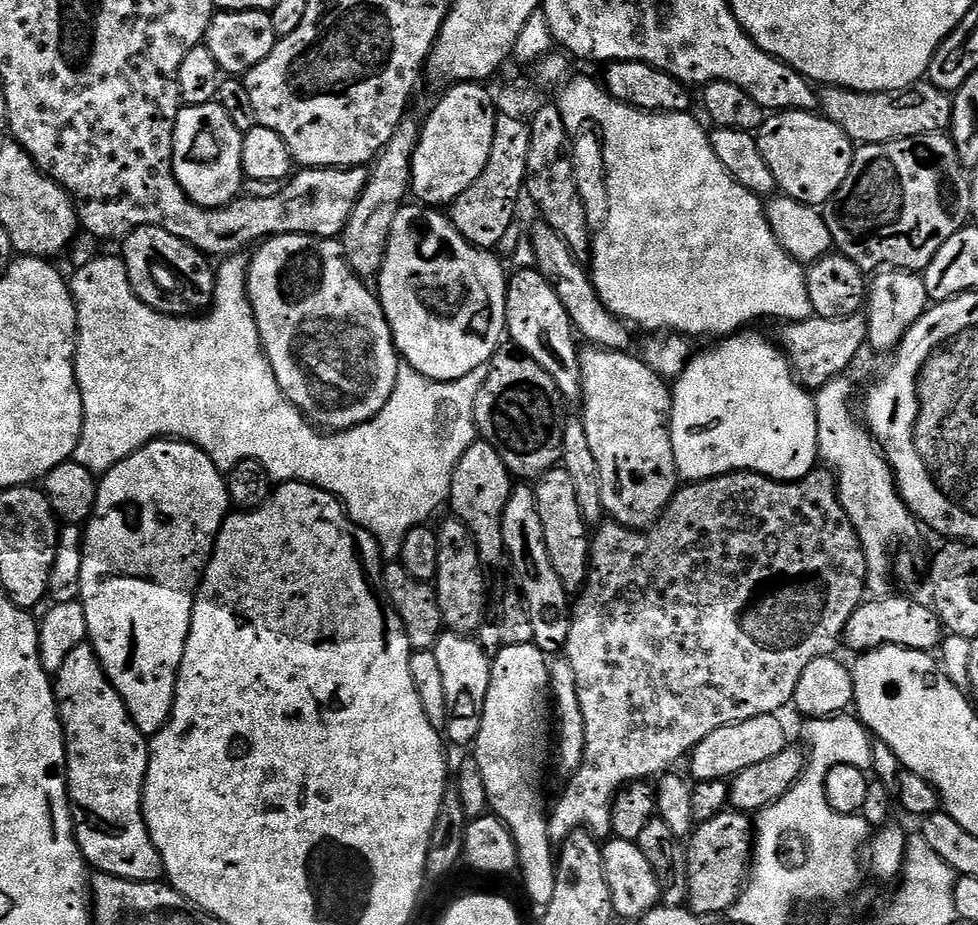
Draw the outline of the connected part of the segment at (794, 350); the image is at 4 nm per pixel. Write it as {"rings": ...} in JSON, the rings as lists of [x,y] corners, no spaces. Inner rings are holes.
{"rings":[[[814,314],[809,320],[781,323],[779,328],[778,343],[792,363],[797,380],[809,390],[826,386],[834,377],[845,375],[868,342],[868,317],[864,314],[846,318],[822,318]]]}

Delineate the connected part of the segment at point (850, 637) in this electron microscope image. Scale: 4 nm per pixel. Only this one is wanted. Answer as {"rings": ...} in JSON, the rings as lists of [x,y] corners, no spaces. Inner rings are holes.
{"rings":[[[880,594],[875,598],[865,599],[863,604],[858,605],[844,627],[843,643],[849,644],[856,654],[870,648],[880,648],[883,644],[913,648],[926,653],[939,649],[946,629],[936,609],[927,603],[919,604],[908,596],[892,595]]]}

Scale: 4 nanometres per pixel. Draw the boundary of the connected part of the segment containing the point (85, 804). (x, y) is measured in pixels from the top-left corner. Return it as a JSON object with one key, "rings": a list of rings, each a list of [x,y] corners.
{"rings":[[[91,643],[70,650],[54,674],[54,691],[68,755],[72,827],[76,829],[80,853],[97,873],[143,884],[157,883],[164,876],[164,863],[144,821],[149,737],[143,736],[130,718]]]}

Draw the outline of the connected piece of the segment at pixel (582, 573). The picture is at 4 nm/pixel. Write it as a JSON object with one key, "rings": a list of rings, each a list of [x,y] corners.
{"rings":[[[563,466],[551,468],[535,481],[534,491],[538,502],[538,518],[542,518],[542,534],[546,538],[546,554],[550,554],[550,562],[554,565],[554,571],[562,581],[562,586],[569,594],[579,593],[588,577],[588,555],[592,549],[589,525],[582,518],[582,510],[578,510],[578,497],[574,494],[574,481],[570,474],[566,474]]]}

